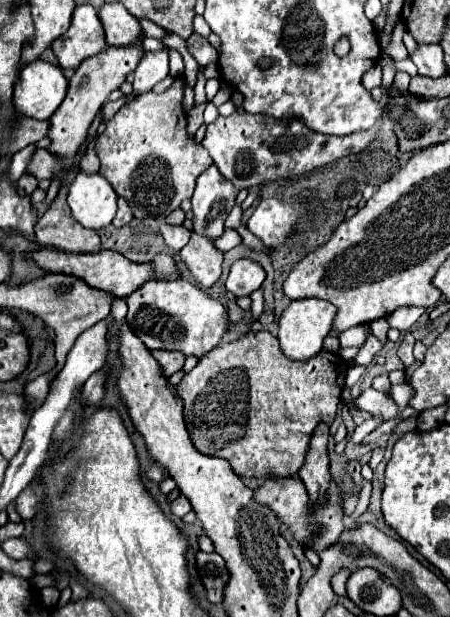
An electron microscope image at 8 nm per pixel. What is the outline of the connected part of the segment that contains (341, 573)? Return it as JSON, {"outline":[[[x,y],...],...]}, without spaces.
{"outline":[[[339,569],[339,571],[333,575],[331,587],[333,587],[333,591],[335,591],[337,595],[343,595],[343,593],[345,593],[345,581],[349,579],[349,575],[351,575],[349,569]]]}

